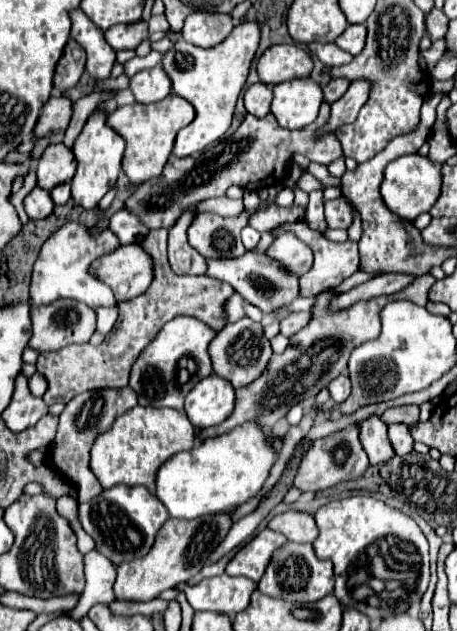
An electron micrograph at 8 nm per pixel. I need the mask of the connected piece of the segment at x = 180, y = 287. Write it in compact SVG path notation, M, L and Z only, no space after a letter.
M167 229L149 231L149 235L141 241L141 245L151 253L155 261L155 279L143 295L119 303L119 323L107 335L107 339L97 347L69 345L69 347L61 347L59 351L47 351L39 355L35 365L37 371L47 379L47 391L43 395L43 401L47 405L55 405L61 401L69 403L75 395L91 389L125 387L129 383L131 367L141 355L141 351L157 337L157 333L167 321L179 315L201 319L213 331L221 331L227 325L225 303L233 293L233 287L229 283L209 279L207 275L187 277L187 275L173 273L167 261Z

